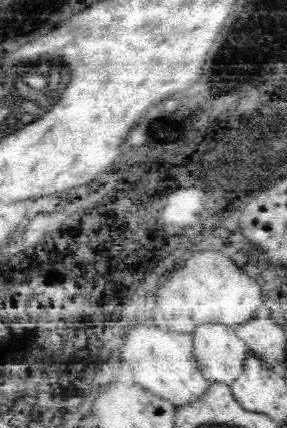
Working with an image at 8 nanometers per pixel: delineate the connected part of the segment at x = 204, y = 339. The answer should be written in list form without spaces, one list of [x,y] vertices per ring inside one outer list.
[[[202,321],[194,328],[194,358],[202,369],[206,380],[218,379],[218,381],[230,384],[240,372],[241,362],[247,348],[246,341],[235,333],[232,325],[220,321]]]

